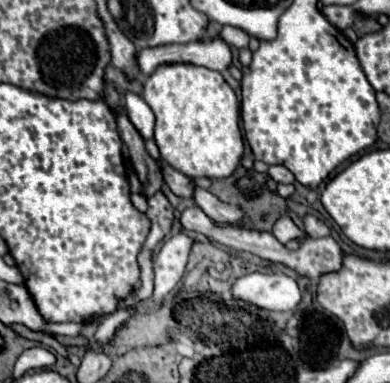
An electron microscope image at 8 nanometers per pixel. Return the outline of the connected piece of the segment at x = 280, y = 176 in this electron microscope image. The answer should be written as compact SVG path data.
M272 165L272 167L268 169L268 175L270 175L276 183L284 183L284 185L292 185L292 183L296 183L294 175L292 175L286 167L282 167L282 165Z

